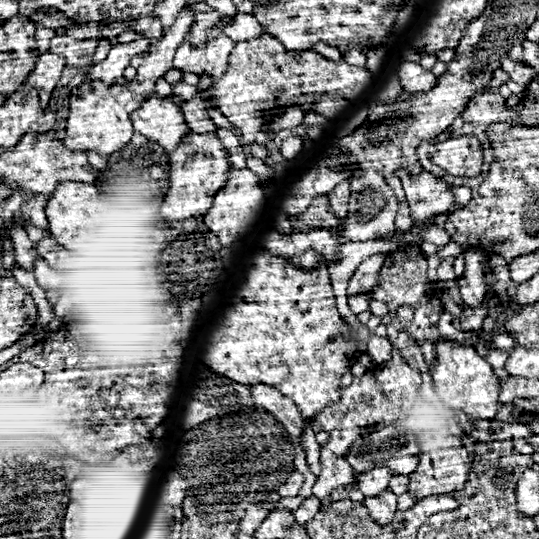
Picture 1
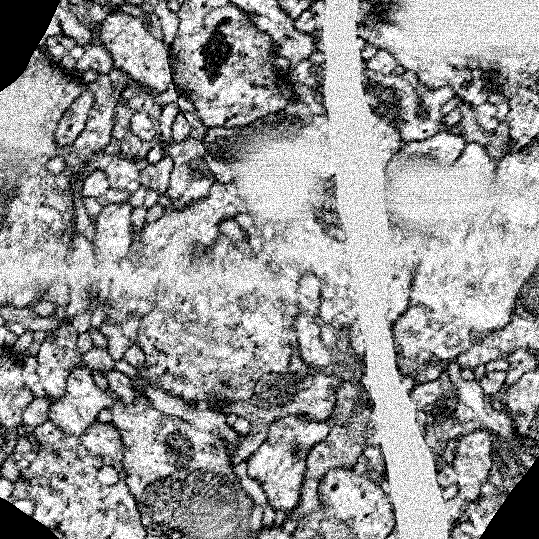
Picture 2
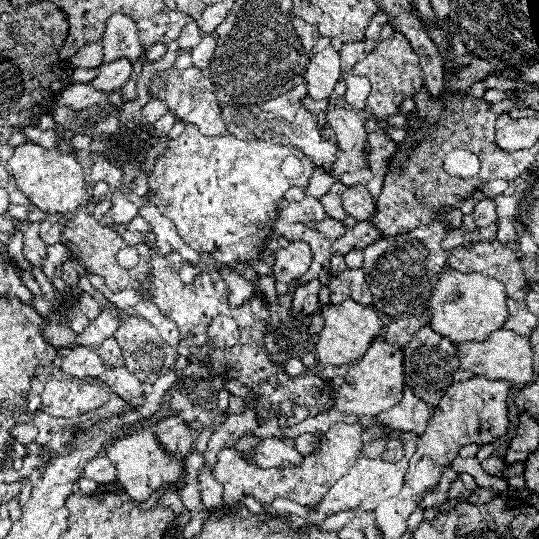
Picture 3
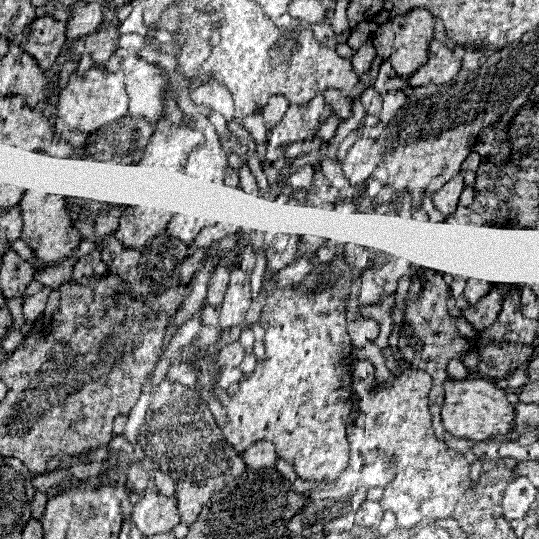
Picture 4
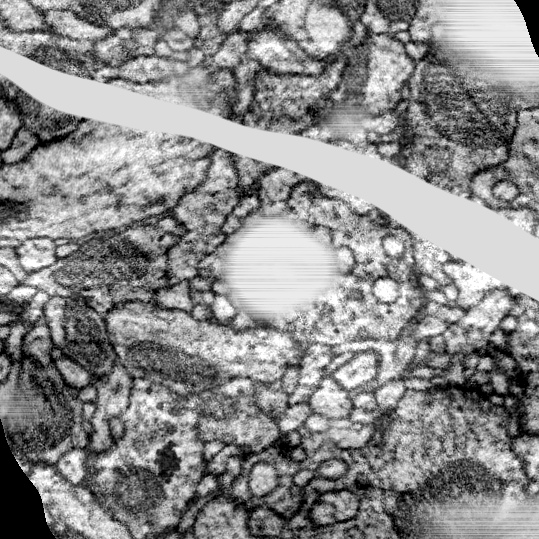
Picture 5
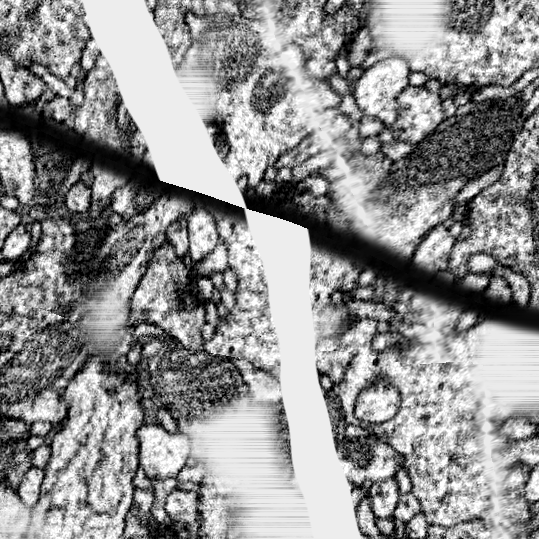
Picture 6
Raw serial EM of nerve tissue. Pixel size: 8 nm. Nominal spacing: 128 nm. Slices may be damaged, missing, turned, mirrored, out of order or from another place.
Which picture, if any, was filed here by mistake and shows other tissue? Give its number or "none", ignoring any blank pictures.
none

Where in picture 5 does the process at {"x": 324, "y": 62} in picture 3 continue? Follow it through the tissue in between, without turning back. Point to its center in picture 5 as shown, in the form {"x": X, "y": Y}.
{"x": 37, "y": 253}

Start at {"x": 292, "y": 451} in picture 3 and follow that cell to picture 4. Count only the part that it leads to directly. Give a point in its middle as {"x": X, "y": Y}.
{"x": 340, "y": 106}

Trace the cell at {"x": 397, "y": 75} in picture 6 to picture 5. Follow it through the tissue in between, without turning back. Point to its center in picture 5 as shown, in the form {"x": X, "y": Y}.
{"x": 472, "y": 277}

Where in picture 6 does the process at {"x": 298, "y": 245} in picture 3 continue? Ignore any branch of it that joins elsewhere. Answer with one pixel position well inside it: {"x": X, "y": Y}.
{"x": 203, "y": 235}

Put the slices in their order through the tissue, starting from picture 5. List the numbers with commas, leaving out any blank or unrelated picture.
5, 2, 6, 4, 1, 3

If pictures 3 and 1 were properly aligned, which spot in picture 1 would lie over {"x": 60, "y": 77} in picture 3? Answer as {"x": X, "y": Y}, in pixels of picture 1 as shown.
{"x": 442, "y": 480}

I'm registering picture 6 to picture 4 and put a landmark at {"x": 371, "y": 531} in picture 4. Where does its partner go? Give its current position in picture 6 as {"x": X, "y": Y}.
{"x": 412, "y": 527}

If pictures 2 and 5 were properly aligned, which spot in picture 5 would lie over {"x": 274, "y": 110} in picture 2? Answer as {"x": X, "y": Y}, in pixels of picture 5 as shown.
{"x": 146, "y": 382}

